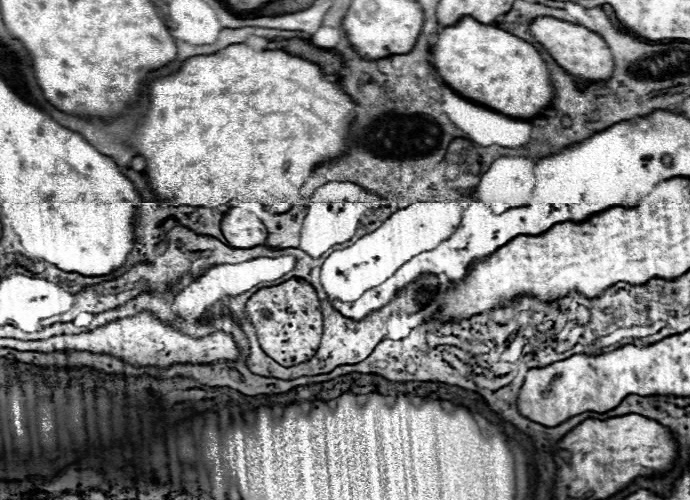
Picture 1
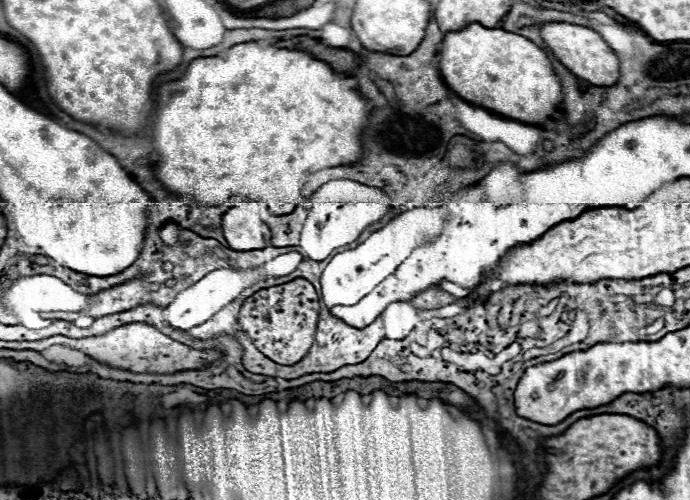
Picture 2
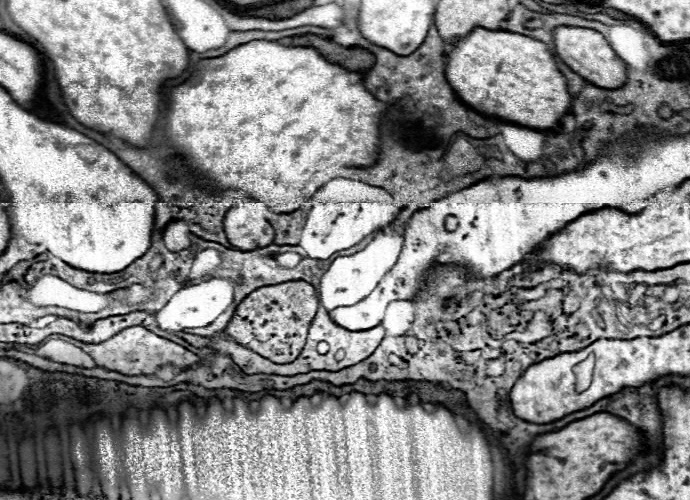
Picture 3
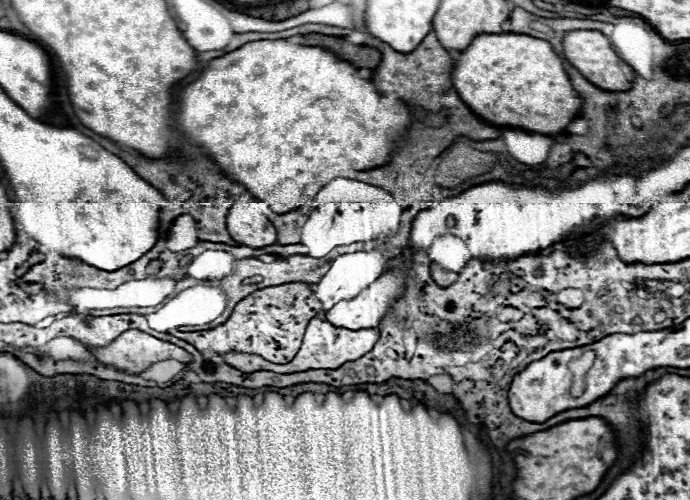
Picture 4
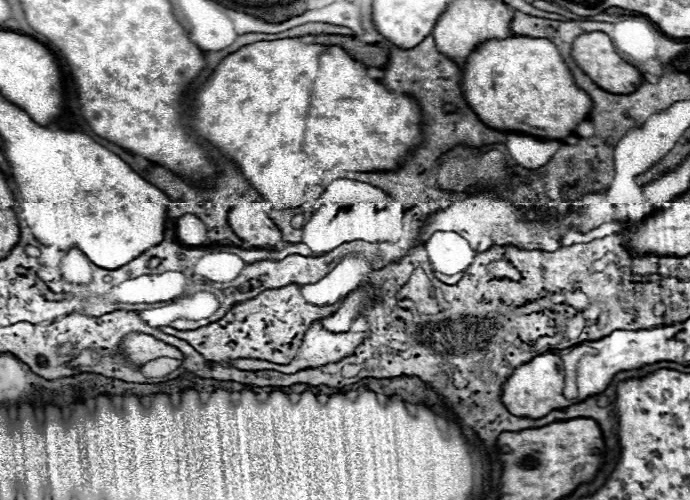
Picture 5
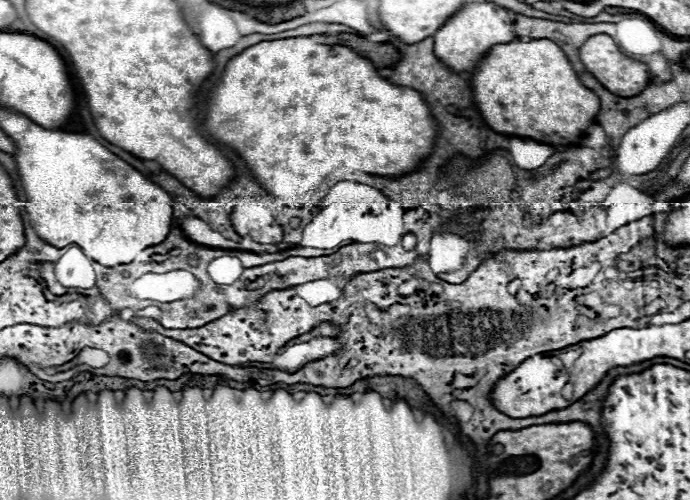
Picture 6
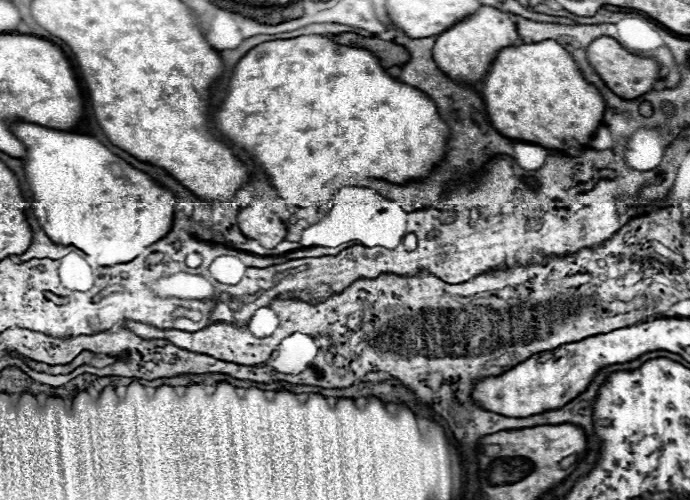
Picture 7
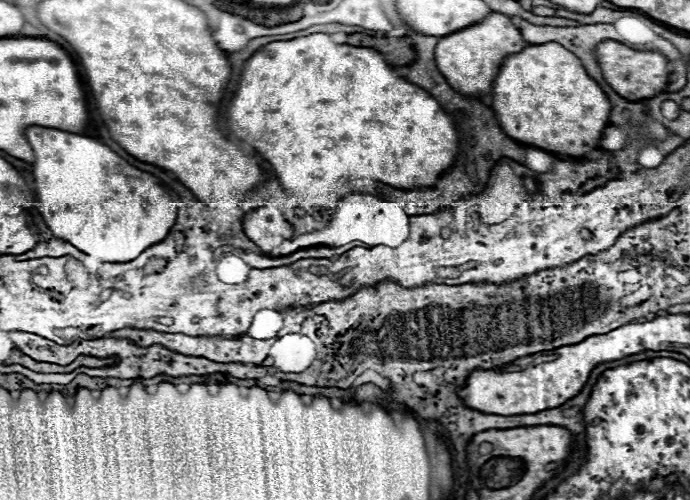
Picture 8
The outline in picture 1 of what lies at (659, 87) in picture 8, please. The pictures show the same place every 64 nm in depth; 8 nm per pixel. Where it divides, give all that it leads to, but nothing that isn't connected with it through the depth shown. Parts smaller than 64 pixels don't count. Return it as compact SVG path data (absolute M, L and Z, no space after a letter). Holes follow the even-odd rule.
M536 18L530 24L530 32L534 34L534 38L548 50L548 54L570 74L580 76L584 80L590 82L600 82L600 80L608 80L612 78L614 72L614 58L610 48L606 46L606 42L592 30L572 24L572 22L564 22L564 20L556 20L556 18Z

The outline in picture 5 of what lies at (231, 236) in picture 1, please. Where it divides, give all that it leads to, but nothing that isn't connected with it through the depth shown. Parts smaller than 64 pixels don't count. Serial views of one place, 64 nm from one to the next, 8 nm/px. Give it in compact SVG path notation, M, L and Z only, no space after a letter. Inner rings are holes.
M242 198L228 214L228 224L234 234L256 248L276 246L282 240L282 232L270 224L268 214L256 204L248 202L250 198Z

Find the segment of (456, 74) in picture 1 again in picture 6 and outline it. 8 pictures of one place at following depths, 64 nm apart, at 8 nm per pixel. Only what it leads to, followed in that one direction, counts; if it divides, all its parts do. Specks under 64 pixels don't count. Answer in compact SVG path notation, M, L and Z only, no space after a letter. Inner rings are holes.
M546 38L496 44L472 74L470 84L490 128L506 136L530 138L542 144L582 144L584 130L596 122L600 112L598 96L580 82L562 48Z

